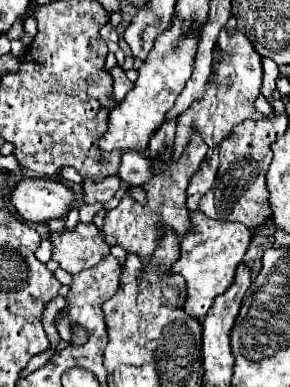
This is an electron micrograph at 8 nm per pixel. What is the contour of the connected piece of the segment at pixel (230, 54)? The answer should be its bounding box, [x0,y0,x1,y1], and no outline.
[174,17,266,157]

